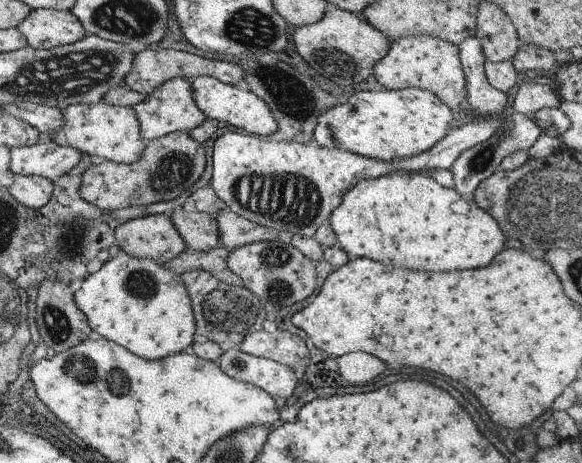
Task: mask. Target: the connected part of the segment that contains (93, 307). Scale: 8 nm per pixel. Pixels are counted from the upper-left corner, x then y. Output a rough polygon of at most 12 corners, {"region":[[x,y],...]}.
{"region":[[120,251],[74,300],[93,335],[157,361],[190,351],[182,274]]}

